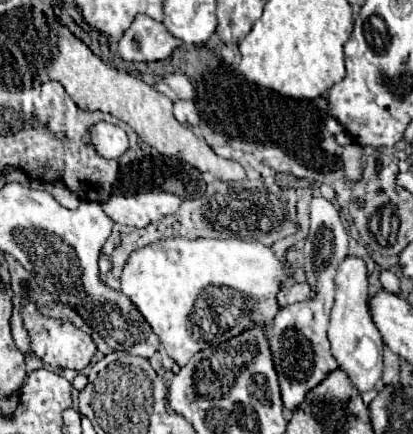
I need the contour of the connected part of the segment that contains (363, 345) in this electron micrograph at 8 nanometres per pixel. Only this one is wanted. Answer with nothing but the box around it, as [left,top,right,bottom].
[329,257,383,391]

